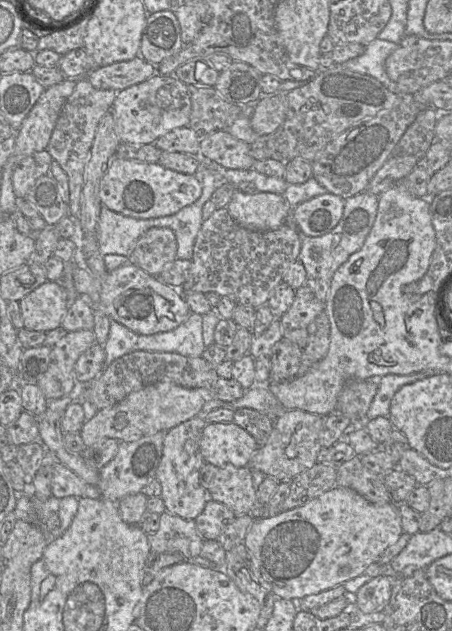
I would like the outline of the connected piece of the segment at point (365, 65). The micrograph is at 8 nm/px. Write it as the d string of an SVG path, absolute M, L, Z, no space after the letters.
M376 38L366 46L362 55L336 66L372 76L380 81L387 89L396 92L395 84L390 80L385 71L385 61L397 48L398 44L394 42Z

